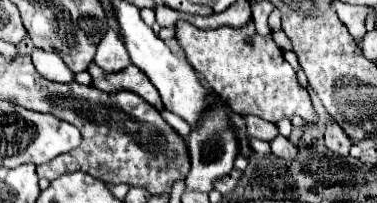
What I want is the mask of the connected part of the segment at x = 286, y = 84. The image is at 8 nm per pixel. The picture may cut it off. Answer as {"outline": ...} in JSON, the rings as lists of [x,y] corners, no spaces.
{"outline":[[[178,21],[176,23],[176,39],[190,65],[202,75],[202,79],[210,85],[210,89],[226,99],[228,107],[238,115],[256,115],[270,123],[278,123],[280,119],[292,119],[292,115],[300,115],[308,125],[316,125],[318,117],[312,107],[308,89],[304,89],[296,81],[296,71],[290,63],[284,61],[282,49],[274,43],[274,39],[258,37],[254,33],[254,21],[246,23],[246,27],[218,27],[218,29],[198,29],[192,23]]]}

